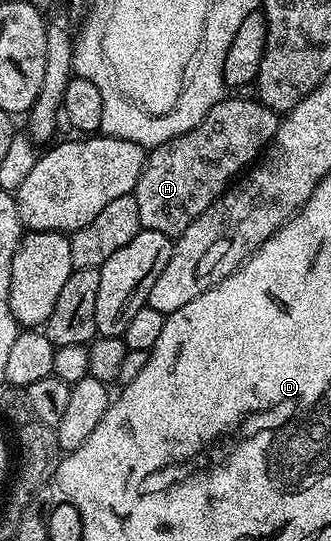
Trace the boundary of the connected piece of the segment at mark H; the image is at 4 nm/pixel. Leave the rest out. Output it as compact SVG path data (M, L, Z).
M228 95L224 97L193 131L185 131L185 135L177 135L177 139L169 139L169 143L161 143L150 150L147 161L143 165L141 175L137 179L133 196L137 203L137 215L142 228L161 231L172 239L179 236L212 205L215 200L228 191L229 186L266 150L281 120L280 114L265 107L258 99L251 101L247 95Z

